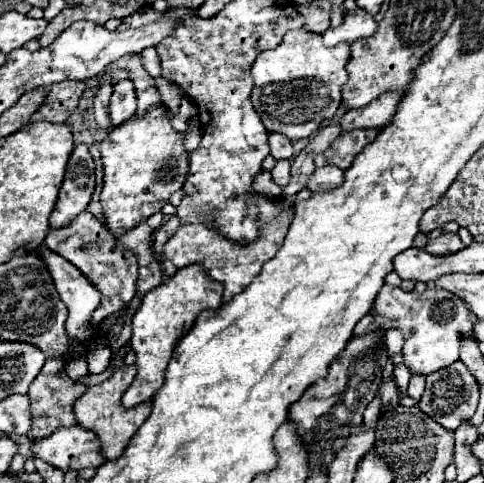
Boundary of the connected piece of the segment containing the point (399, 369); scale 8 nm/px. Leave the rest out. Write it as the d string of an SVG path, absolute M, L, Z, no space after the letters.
M398 364L394 368L394 380L400 388L400 396L406 396L406 386L408 386L408 380L410 380L410 370L404 368L404 364Z

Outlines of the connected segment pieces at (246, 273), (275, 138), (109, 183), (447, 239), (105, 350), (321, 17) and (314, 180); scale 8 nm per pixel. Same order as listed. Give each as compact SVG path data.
M250 194L248 198L254 198L256 204L256 224L258 228L258 238L254 242L248 244L240 244L236 240L230 240L226 236L222 236L216 228L210 228L208 222L200 222L200 224L184 224L182 228L178 228L178 232L164 244L164 256L176 266L188 266L188 264L202 264L206 268L206 272L210 274L212 280L220 282L224 286L224 296L222 296L222 304L228 304L238 292L242 292L260 272L262 264L266 260L270 260L280 244L284 242L284 236L288 232L288 226L294 218L294 208L278 202L278 200L268 200L268 198L258 198L254 194Z
M272 132L270 136L268 136L268 142L270 142L270 154L276 158L276 160L280 160L280 158L292 158L294 156L294 152L292 152L292 142L288 140L288 138L284 138L282 134L276 134L276 132Z
M152 108L152 112L144 118L126 120L112 128L106 140L100 144L104 162L100 204L104 224L116 238L158 212L186 182L188 152L182 148L182 138L184 134L170 126L170 118L160 116L160 108Z
M442 232L438 238L434 240L428 240L426 244L426 250L432 252L432 254L442 254L442 252L456 252L464 248L462 240L458 238L458 234L452 234L452 232Z
M92 346L88 356L86 356L86 362L90 366L90 372L96 374L96 372L104 372L110 364L112 351L108 346Z
M312 6L300 8L300 14L306 20L306 24L304 24L306 30L312 30L316 34L324 34L330 26L330 16L326 12L320 12L320 8L312 8Z
M326 164L322 168L316 168L310 176L308 176L308 184L306 188L310 192L322 192L322 190L328 190L328 188L336 188L336 184L340 184L344 176L344 170L332 166L332 164Z

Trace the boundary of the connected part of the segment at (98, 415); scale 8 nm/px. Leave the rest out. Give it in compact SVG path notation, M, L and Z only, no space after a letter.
M124 366L122 370L114 372L106 382L98 384L98 386L90 386L86 390L86 394L80 396L72 406L76 422L82 428L92 430L96 434L96 438L100 440L100 452L108 460L116 460L124 452L128 440L140 428L140 424L148 418L148 412L150 412L150 402L146 402L146 408L128 408L126 410L126 408L120 406L120 398L126 392L126 388L132 384L134 376L136 376L136 368L134 366Z

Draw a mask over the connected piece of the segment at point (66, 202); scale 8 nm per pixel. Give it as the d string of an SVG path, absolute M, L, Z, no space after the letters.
M76 144L66 164L66 176L58 194L58 202L50 216L50 228L68 224L80 214L94 192L94 160L86 144Z

